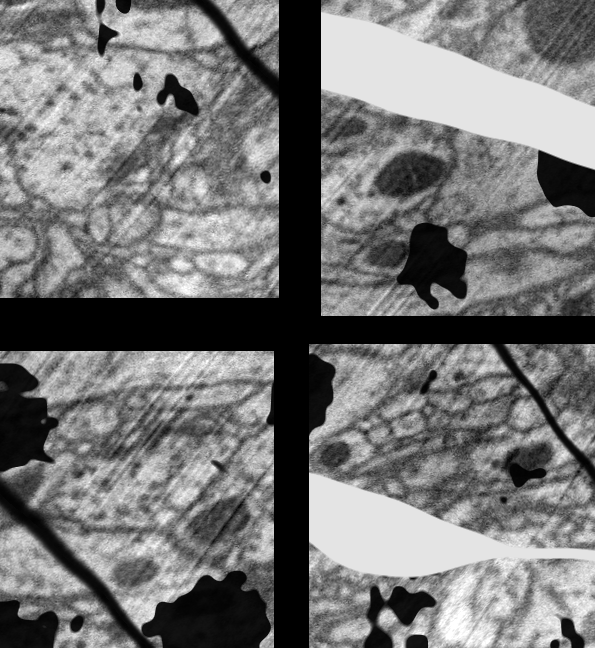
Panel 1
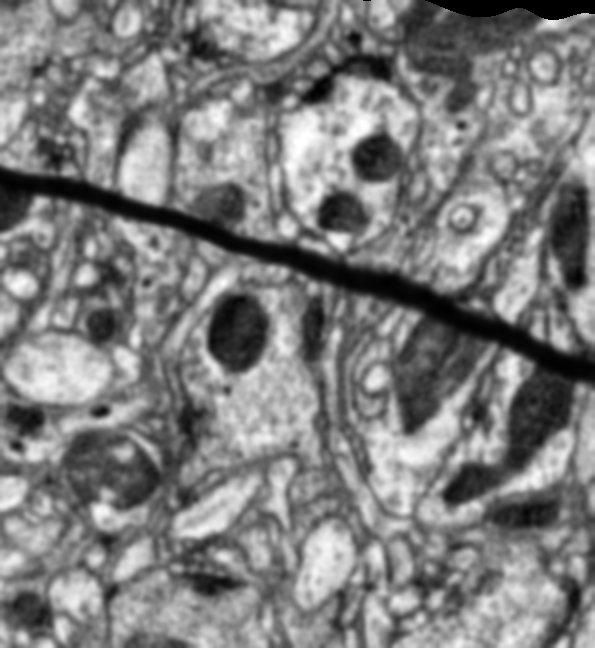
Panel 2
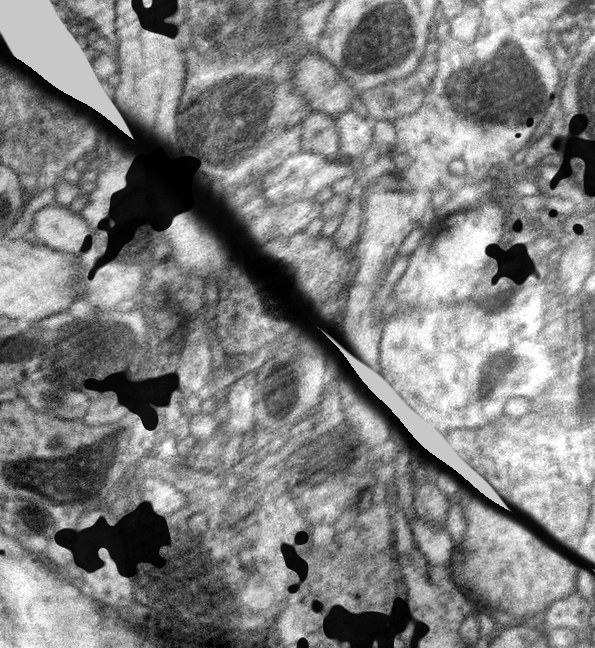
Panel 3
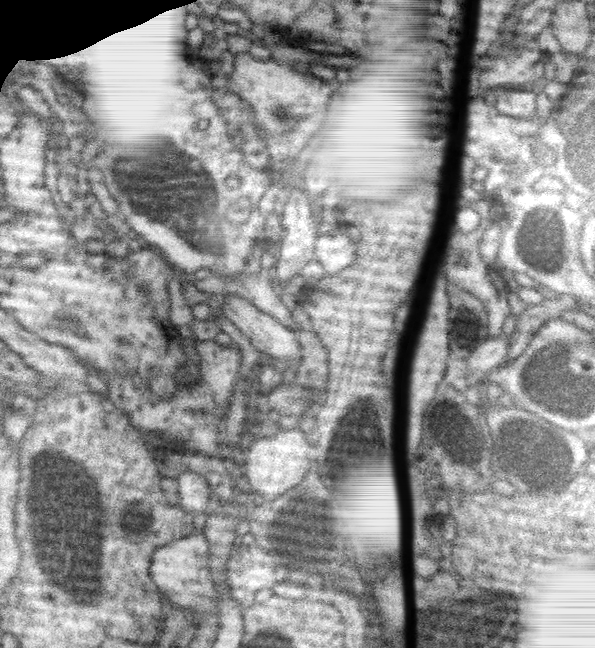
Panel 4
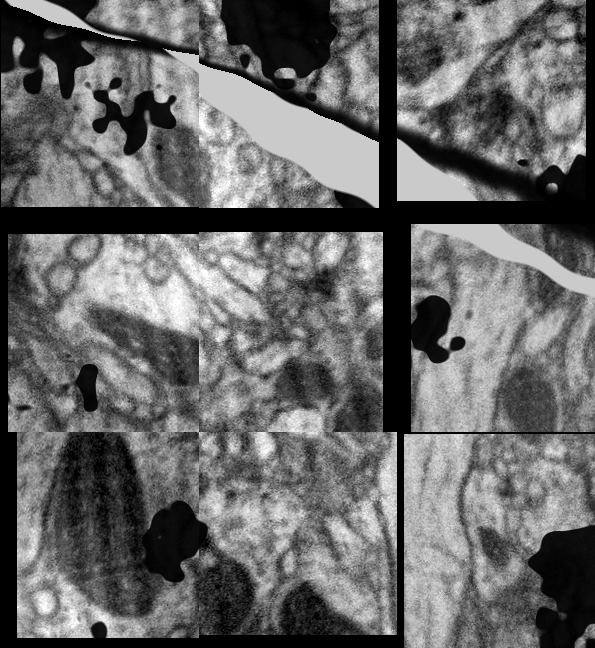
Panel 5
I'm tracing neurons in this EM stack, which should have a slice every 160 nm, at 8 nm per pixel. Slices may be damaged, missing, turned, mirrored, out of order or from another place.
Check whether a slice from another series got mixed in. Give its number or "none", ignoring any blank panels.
1

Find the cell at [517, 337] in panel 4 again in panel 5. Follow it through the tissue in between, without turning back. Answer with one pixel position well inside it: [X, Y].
[575, 370]

